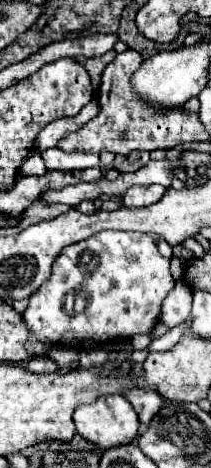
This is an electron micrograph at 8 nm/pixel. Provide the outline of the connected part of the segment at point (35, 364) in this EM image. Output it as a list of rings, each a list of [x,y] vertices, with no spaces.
[[[39,355],[39,357],[33,357],[27,367],[25,367],[29,373],[37,373],[37,375],[45,375],[45,373],[55,373],[59,369],[57,363],[53,363],[51,359]]]

